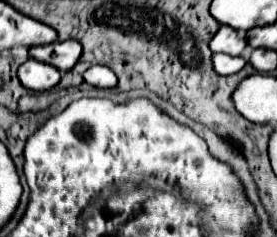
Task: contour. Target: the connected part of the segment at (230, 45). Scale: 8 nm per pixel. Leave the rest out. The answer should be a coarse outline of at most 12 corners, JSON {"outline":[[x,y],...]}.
{"outline":[[221,25],[211,39],[213,53],[241,55],[247,47],[243,31]]}

